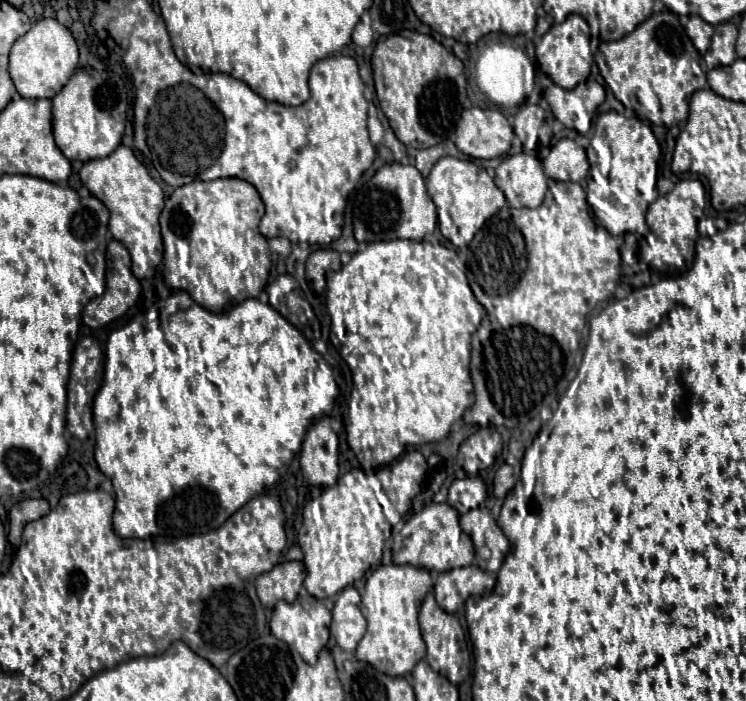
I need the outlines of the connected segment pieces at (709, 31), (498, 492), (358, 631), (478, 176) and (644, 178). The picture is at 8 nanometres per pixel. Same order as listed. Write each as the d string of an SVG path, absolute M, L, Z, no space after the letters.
M690 16L686 22L685 31L699 54L704 55L710 44L710 38L714 34L714 28L708 22L704 22L700 16Z
M502 464L494 476L494 496L504 498L514 488L514 484L516 484L514 468L510 464Z
M354 586L344 588L332 610L330 634L342 650L356 650L366 632L366 618L360 612L360 594Z
M452 156L440 158L434 164L430 176L426 178L426 188L436 204L440 232L456 247L468 244L474 238L474 234L482 228L482 224L490 216L494 216L506 202L504 194L498 190L488 172L470 159Z
M618 112L601 113L594 125L594 136L587 149L590 171L586 176L586 196L597 222L612 236L650 232L646 210L658 198L656 176L661 149L652 128L638 118L626 118Z

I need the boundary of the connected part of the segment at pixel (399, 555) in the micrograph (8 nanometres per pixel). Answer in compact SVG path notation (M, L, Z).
M426 504L418 514L410 516L392 546L392 560L396 564L412 564L434 572L446 572L460 566L470 566L474 562L474 544L464 540L464 530L458 522L458 512L450 504Z

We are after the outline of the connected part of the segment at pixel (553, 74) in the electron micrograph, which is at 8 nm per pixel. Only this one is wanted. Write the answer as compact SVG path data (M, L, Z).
M572 14L562 22L554 24L536 46L537 67L548 74L558 86L574 88L578 82L586 80L590 75L593 53L590 48L590 28L586 20L578 14Z

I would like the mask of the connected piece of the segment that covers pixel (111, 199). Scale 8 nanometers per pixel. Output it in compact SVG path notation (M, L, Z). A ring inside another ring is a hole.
M120 144L110 156L88 160L80 170L82 184L104 202L110 210L110 232L122 242L132 258L132 272L136 278L152 278L156 268L162 264L164 248L160 236L160 212L164 208L164 192L160 184L148 174L148 170L134 156L132 148Z

